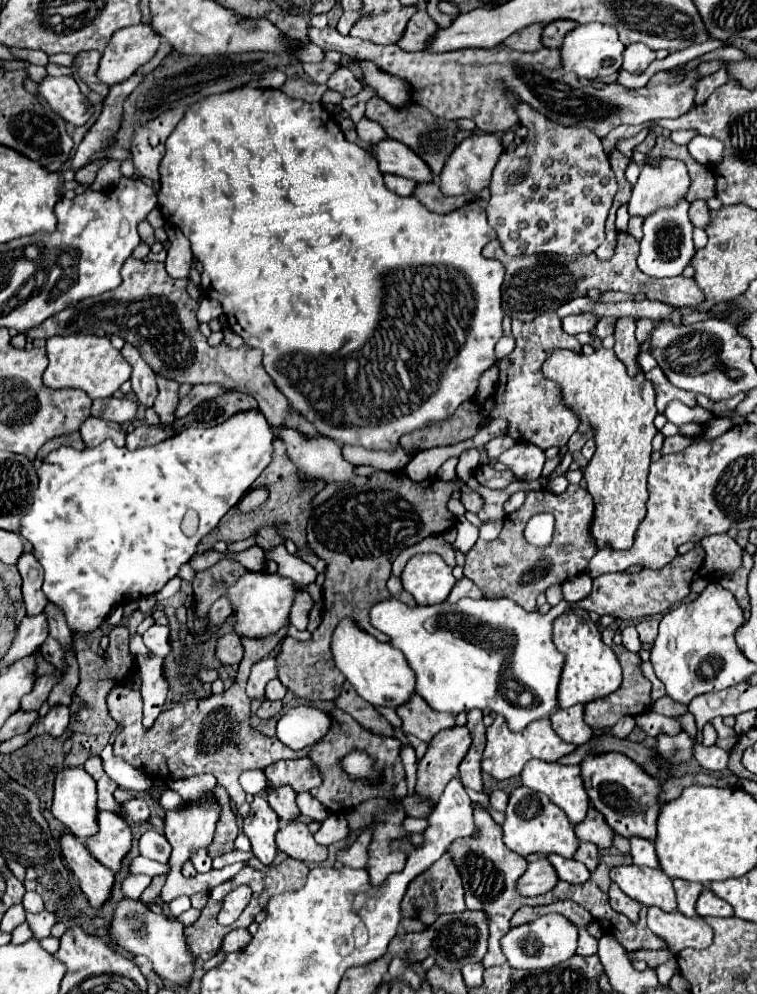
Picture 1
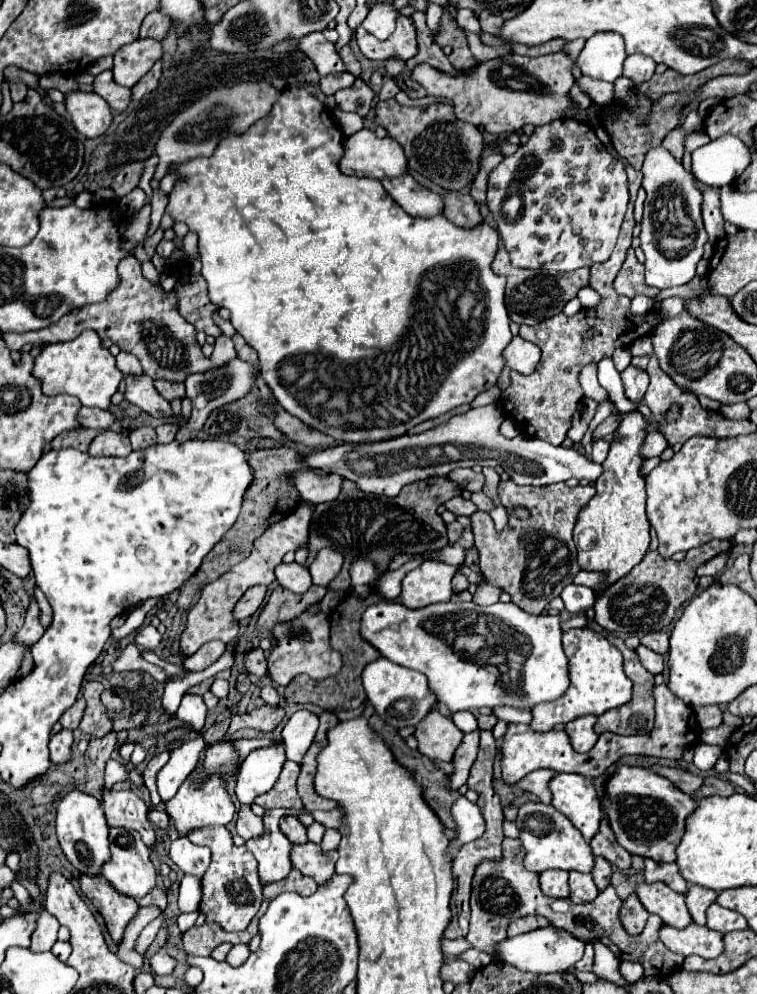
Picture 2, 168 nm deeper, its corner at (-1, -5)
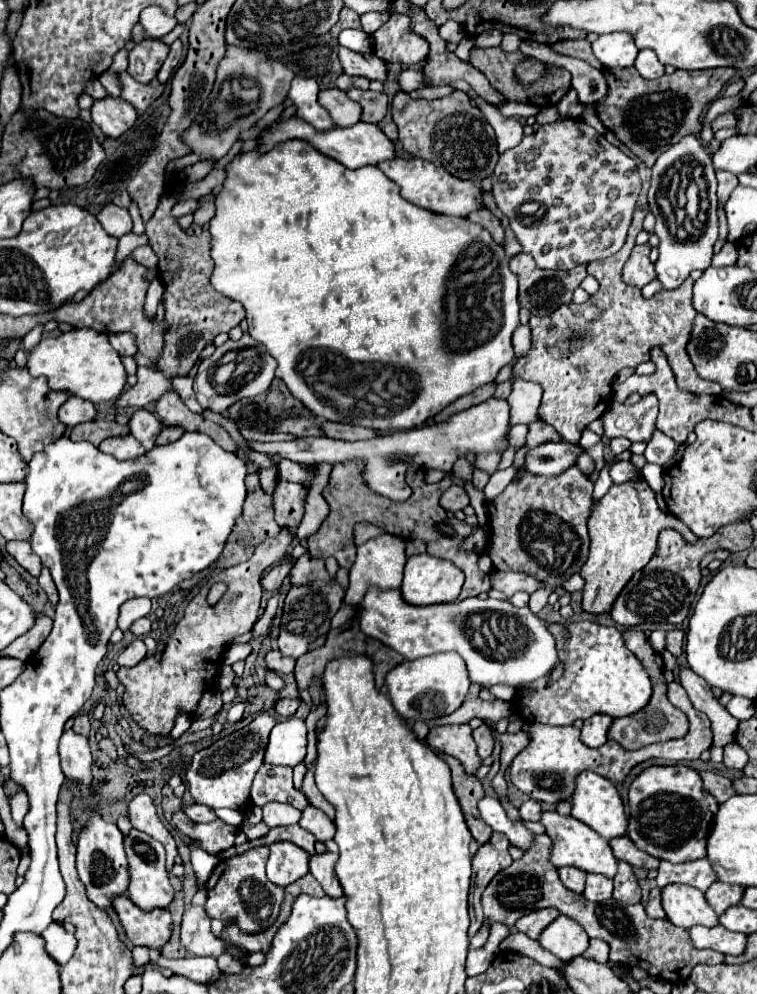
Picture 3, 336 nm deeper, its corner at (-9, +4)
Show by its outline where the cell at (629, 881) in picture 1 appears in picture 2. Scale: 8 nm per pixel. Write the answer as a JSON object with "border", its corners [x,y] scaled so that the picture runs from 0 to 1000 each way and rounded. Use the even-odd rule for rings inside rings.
{"border":[[[875,887],[867,889],[843,889],[840,899],[851,913],[859,920],[867,920],[875,924],[880,932],[888,934],[906,934],[914,928],[914,922],[906,913],[906,905],[901,899],[890,897]]]}

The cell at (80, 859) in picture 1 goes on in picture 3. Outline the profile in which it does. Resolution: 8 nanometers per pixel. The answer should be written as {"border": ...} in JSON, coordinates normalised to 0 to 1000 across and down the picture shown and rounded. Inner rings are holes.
{"border":[[[156,900],[153,904],[148,904],[148,910],[159,923],[166,943],[177,951],[211,955],[225,945],[227,923],[222,914],[185,916],[185,912],[180,912],[166,900]]]}

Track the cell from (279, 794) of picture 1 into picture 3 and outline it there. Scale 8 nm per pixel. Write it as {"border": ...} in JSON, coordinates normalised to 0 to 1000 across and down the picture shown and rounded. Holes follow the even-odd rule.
{"border":[[[394,828],[391,830],[375,830],[375,832],[359,832],[357,838],[349,842],[349,844],[336,844],[336,846],[325,846],[322,850],[309,850],[304,852],[301,856],[296,856],[293,864],[301,864],[306,860],[314,860],[314,858],[322,858],[325,854],[330,852],[341,852],[341,850],[357,850],[357,848],[365,848],[365,846],[386,846],[391,848],[394,852],[399,852],[404,858],[415,860],[415,858],[428,858],[431,856],[431,850],[423,848],[410,836],[399,834]]]}

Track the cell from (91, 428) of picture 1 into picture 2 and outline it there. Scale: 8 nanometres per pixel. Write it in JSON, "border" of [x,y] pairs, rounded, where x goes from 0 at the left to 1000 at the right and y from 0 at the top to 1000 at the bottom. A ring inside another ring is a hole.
{"border":[[[148,433],[132,435],[116,453],[119,459],[169,459],[172,455],[174,451],[169,447],[169,439]]]}

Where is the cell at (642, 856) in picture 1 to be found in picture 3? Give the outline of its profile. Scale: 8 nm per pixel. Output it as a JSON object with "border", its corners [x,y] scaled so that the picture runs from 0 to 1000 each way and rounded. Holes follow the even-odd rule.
{"border":[[[919,864],[919,866],[896,868],[896,870],[890,870],[885,866],[872,866],[869,882],[867,882],[869,892],[877,892],[882,888],[904,888],[904,890],[914,890],[925,896],[933,896],[941,886],[946,886],[946,880],[943,880],[935,864]]]}

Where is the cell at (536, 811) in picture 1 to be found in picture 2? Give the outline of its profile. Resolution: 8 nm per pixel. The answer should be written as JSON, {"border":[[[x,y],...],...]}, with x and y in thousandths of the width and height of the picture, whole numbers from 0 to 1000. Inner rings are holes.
{"border":[[[695,807],[687,811],[682,831],[687,835],[687,845],[695,855],[692,871],[703,877],[719,877],[727,873],[740,873],[740,875],[761,875],[761,877],[779,877],[785,873],[785,859],[779,849],[756,833],[756,827],[734,817],[734,813],[721,811],[716,807]]]}

